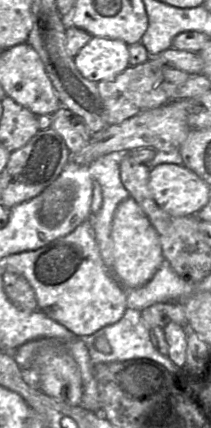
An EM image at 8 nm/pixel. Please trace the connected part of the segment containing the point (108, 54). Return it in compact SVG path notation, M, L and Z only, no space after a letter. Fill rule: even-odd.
M93 36L74 57L74 62L86 79L97 83L130 66L128 46L118 39Z

